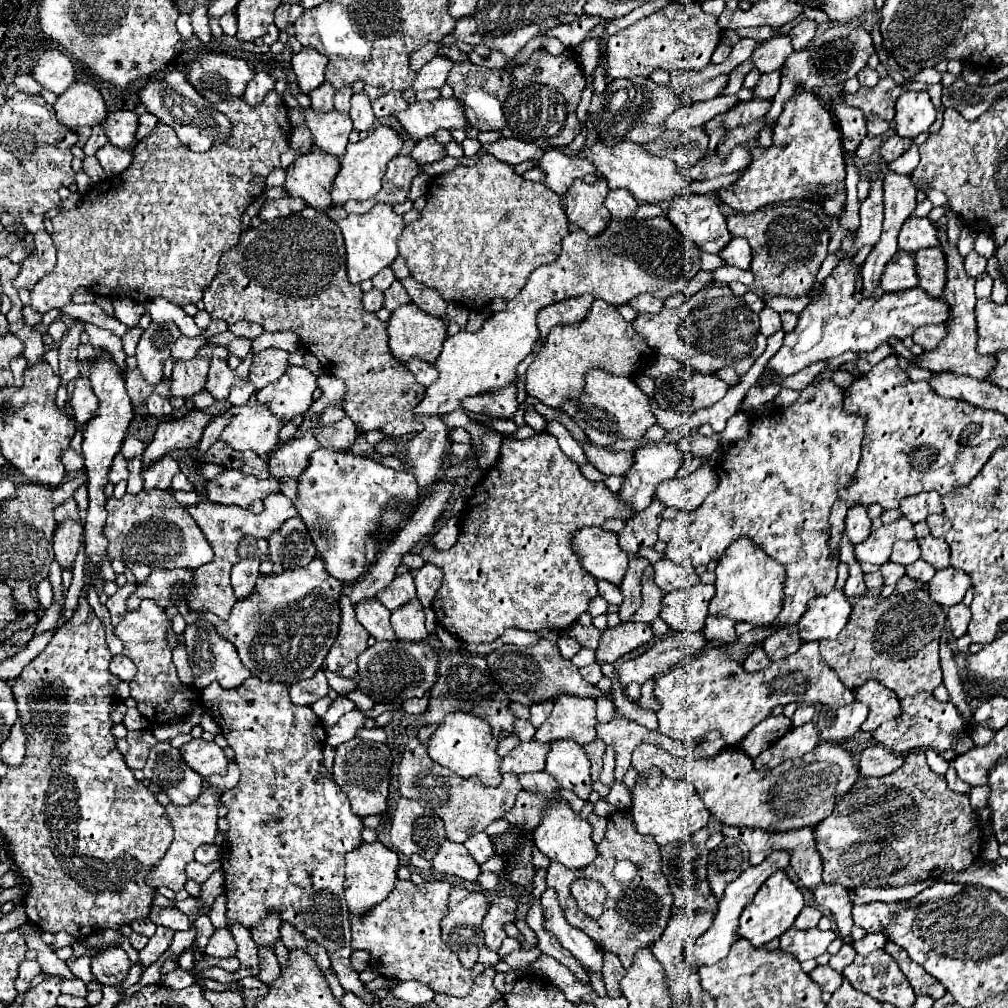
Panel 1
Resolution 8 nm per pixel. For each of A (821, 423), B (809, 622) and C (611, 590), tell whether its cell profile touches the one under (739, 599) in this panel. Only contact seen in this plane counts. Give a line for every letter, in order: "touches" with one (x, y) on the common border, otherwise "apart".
A: touches (769, 557)
B: apart
C: apart

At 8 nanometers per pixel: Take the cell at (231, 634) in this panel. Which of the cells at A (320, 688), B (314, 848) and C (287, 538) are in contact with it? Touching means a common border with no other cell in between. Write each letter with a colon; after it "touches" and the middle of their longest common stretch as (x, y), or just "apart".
A: touches (305, 678)
B: touches (269, 681)
C: touches (301, 566)

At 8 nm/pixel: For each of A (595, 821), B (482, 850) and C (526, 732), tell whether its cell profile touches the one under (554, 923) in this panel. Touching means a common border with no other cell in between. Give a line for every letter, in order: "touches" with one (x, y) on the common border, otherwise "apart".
A: apart
B: apart
C: apart

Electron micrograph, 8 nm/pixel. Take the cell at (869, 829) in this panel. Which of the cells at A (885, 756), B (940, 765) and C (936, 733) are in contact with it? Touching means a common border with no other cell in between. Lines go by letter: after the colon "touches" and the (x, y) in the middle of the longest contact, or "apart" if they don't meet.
A: touches (887, 774)
B: touches (928, 766)
C: touches (914, 750)

